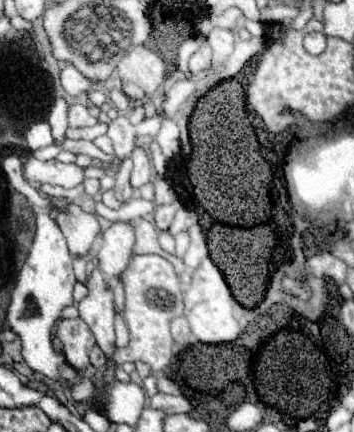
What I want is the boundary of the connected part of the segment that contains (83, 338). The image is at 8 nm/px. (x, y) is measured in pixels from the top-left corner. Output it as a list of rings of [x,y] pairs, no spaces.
[[[61,319],[55,329],[63,343],[63,353],[75,369],[85,369],[89,365],[89,351],[95,345],[93,333],[83,319]]]

